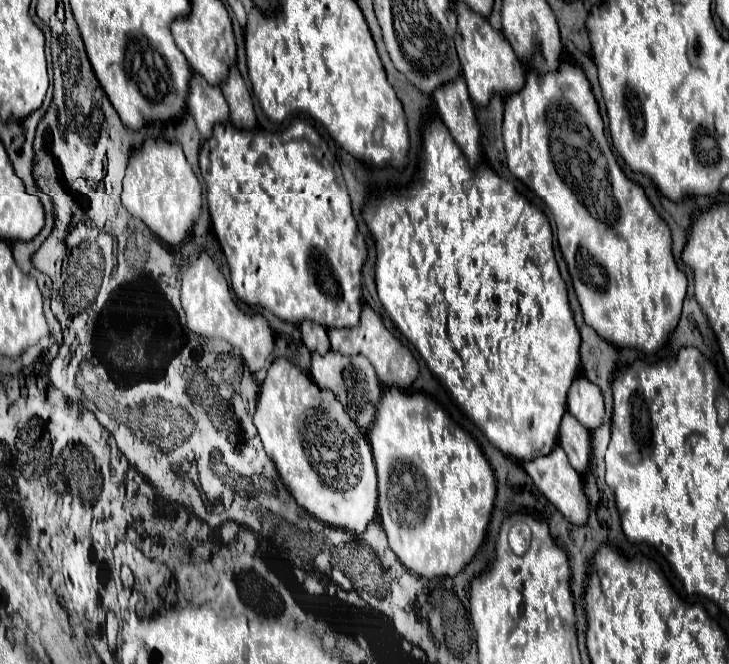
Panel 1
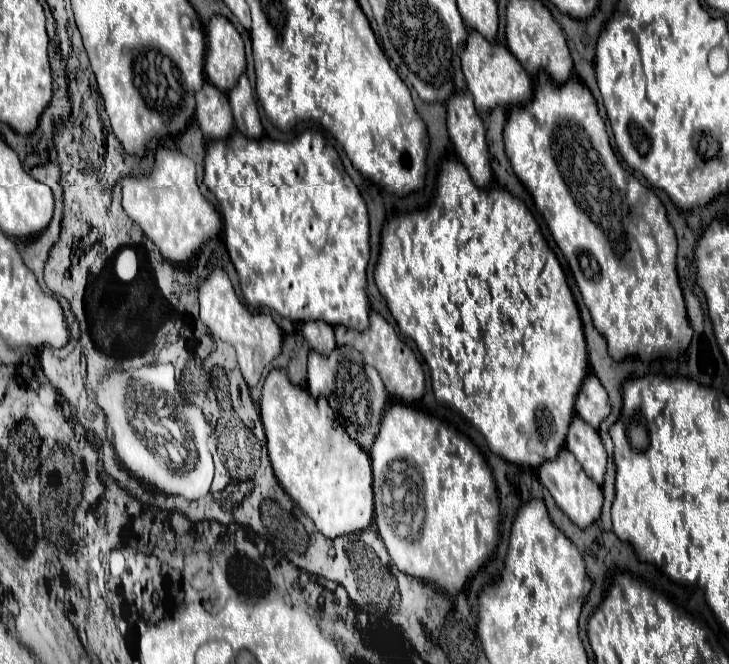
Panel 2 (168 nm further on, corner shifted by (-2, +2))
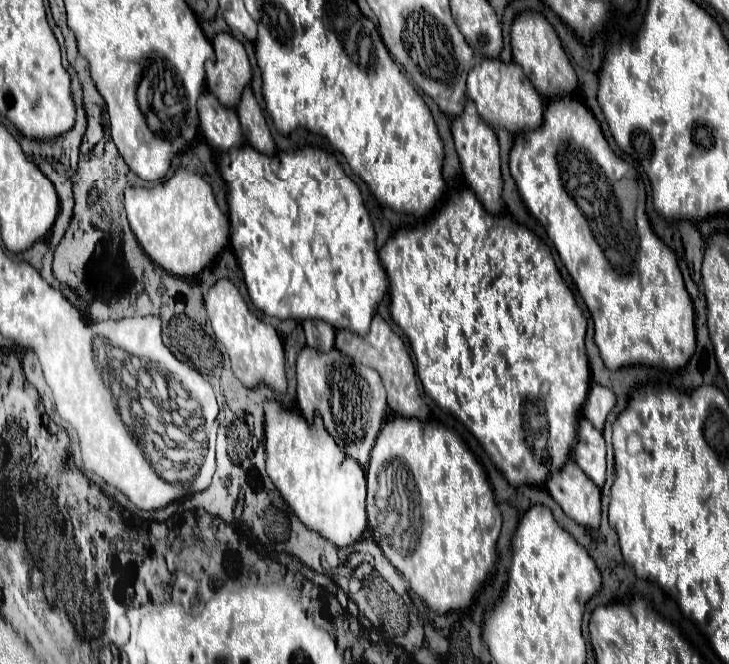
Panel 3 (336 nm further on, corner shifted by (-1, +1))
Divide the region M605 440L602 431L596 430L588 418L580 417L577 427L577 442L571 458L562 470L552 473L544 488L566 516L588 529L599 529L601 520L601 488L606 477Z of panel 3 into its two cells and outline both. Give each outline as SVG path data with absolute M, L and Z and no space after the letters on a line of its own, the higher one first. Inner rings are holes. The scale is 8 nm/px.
M580 417L577 442L572 450L571 458L600 489L606 479L605 447L602 431L596 430L588 418Z
M570 458L562 470L552 473L544 488L566 516L588 529L599 529L601 489Z

